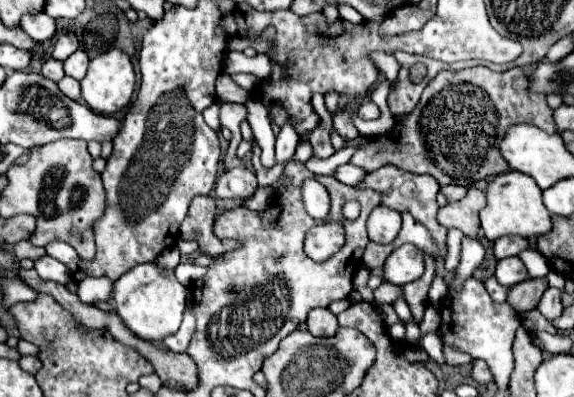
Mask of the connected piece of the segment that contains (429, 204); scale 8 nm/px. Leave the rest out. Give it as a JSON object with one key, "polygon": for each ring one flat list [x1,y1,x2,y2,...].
{"polygon":[[388,164,388,166,382,166,382,168,370,172,370,176,366,176,366,184,360,184,358,188,374,188,378,192,386,192,384,204,388,208,398,210,398,212,408,210,416,220,420,220,428,228,430,238,438,246,440,256,446,258,446,228,442,224,438,224,438,220,436,220,436,212,438,212,436,194,438,194,440,186,430,174,414,174,414,172,406,172,406,170,398,168,398,166]]}

